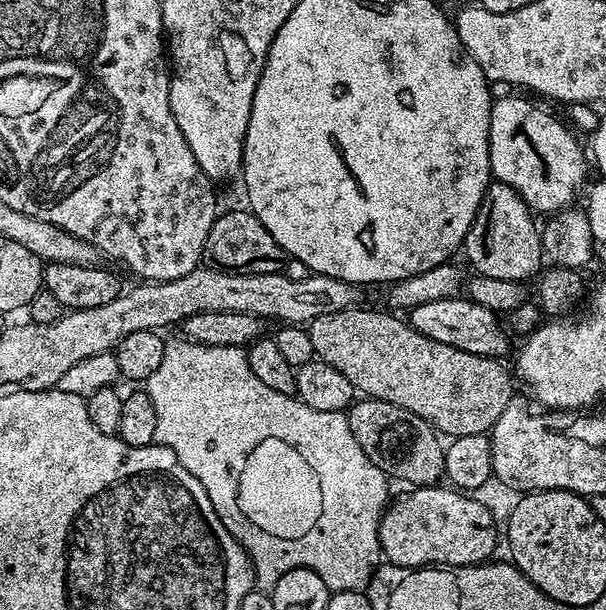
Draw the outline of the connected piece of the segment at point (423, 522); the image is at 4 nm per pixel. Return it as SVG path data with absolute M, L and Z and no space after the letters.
M443 484L433 486L420 486L406 491L408 494L404 498L399 498L390 503L383 511L383 519L379 521L379 539L383 549L383 558L392 566L405 566L408 568L446 568L449 566L477 566L492 557L495 550L495 518L491 515L491 510L483 502L478 502L478 497L472 496L467 492L460 492L454 488L448 488Z

